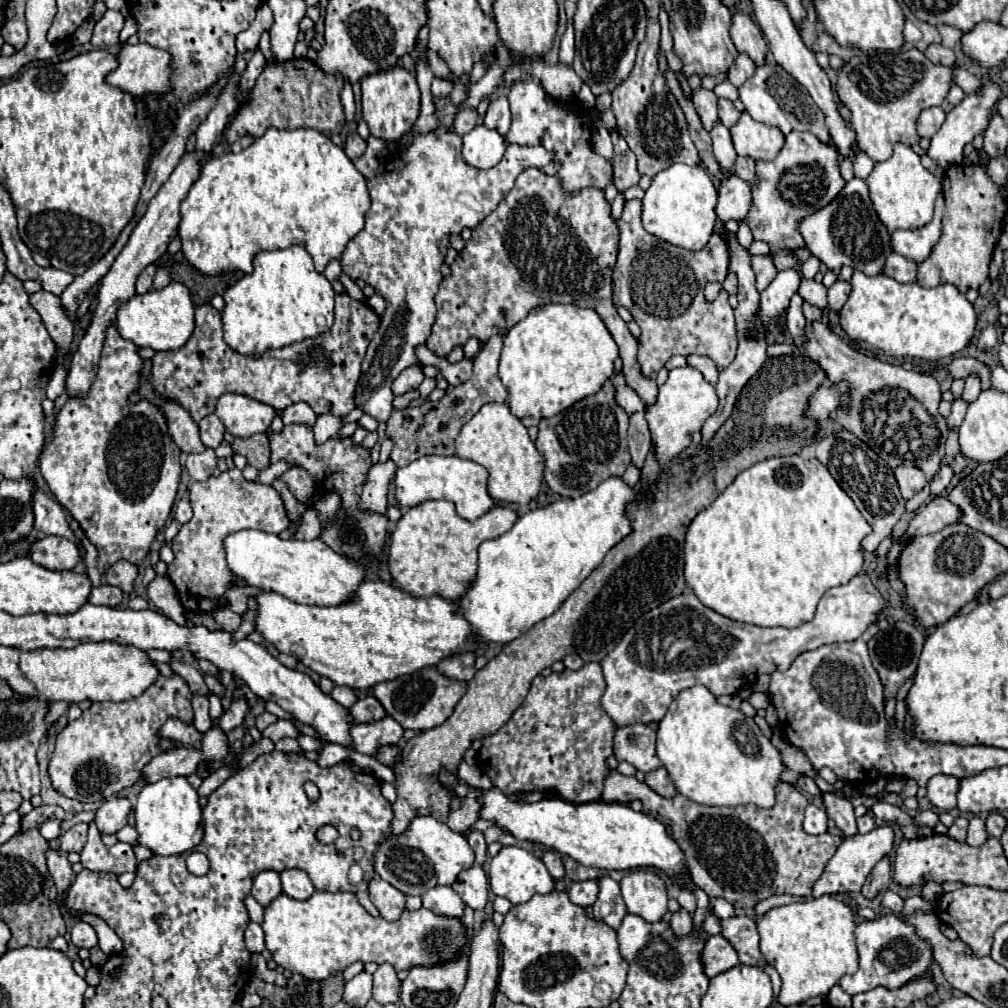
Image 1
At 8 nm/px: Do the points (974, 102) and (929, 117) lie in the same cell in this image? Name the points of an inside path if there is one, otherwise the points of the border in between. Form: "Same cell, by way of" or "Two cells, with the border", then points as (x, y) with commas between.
Two cells, with the border (930, 140), (933, 138), (933, 135), (935, 135), (935, 133), (939, 131), (941, 125), (943, 125), (943, 123), (945, 122), (946, 112)

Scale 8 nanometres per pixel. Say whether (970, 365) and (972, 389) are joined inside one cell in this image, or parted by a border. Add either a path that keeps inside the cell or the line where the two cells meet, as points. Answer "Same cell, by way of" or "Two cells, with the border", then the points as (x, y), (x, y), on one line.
Two cells, with the border (964, 379), (966, 379), (969, 374), (976, 374), (980, 382), (983, 383), (982, 391)

